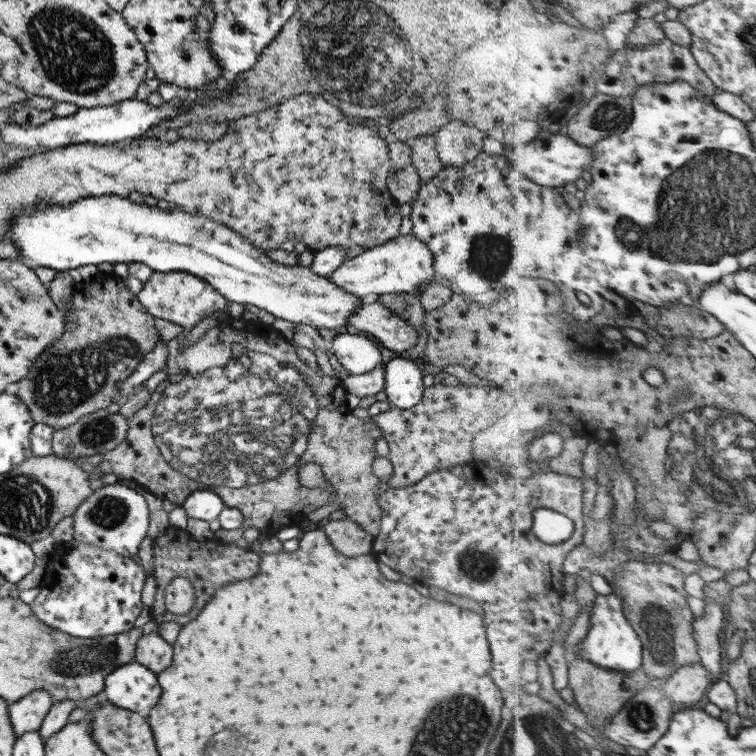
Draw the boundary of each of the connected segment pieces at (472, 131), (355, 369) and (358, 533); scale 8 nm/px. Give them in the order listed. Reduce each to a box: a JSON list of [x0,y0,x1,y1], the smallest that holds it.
[[434,121,492,166],[330,334,383,375],[322,518,375,556]]

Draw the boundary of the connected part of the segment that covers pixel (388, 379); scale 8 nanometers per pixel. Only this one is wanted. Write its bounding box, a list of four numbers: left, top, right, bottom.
[383,356,425,410]

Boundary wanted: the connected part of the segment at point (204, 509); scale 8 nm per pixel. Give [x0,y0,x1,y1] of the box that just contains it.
[180,486,226,522]

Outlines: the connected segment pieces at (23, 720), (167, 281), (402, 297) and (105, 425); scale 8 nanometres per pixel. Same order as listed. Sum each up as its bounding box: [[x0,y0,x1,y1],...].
[[9,690,53,737],[136,272,229,327],[378,292,426,334],[53,409,127,459]]

